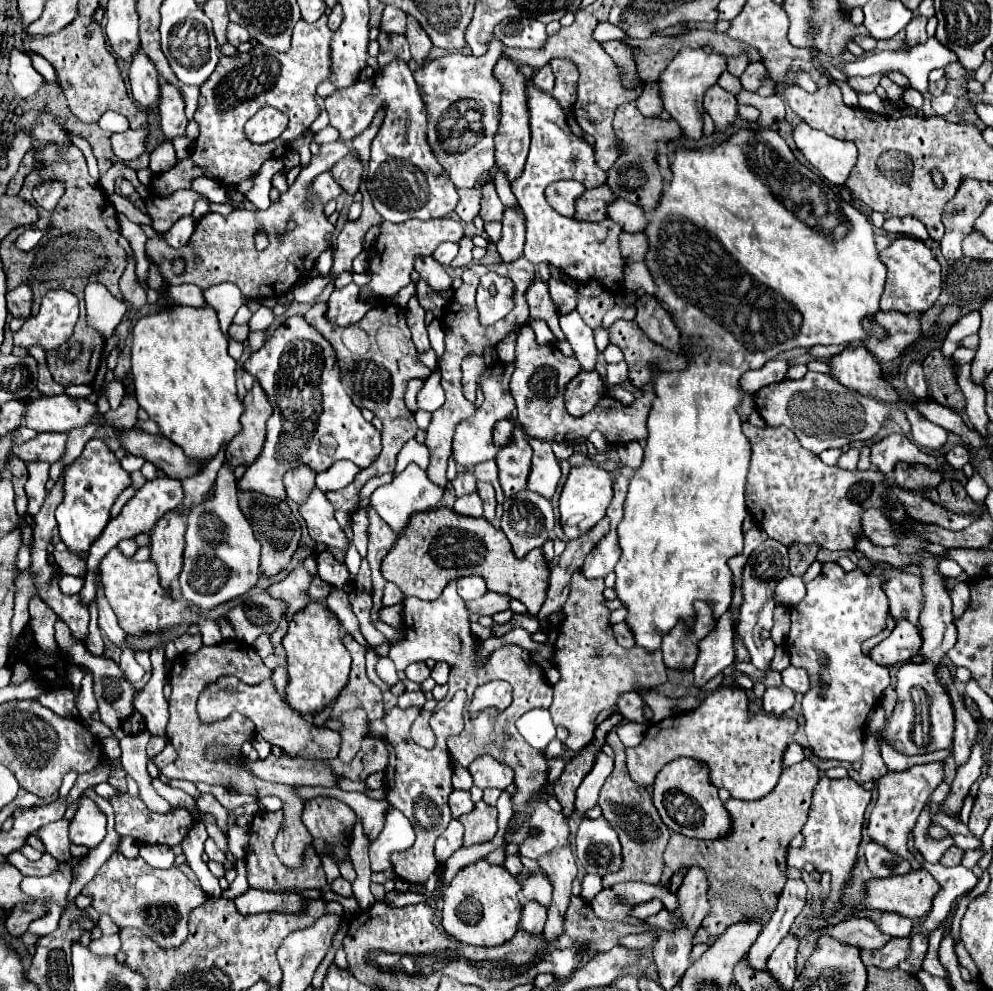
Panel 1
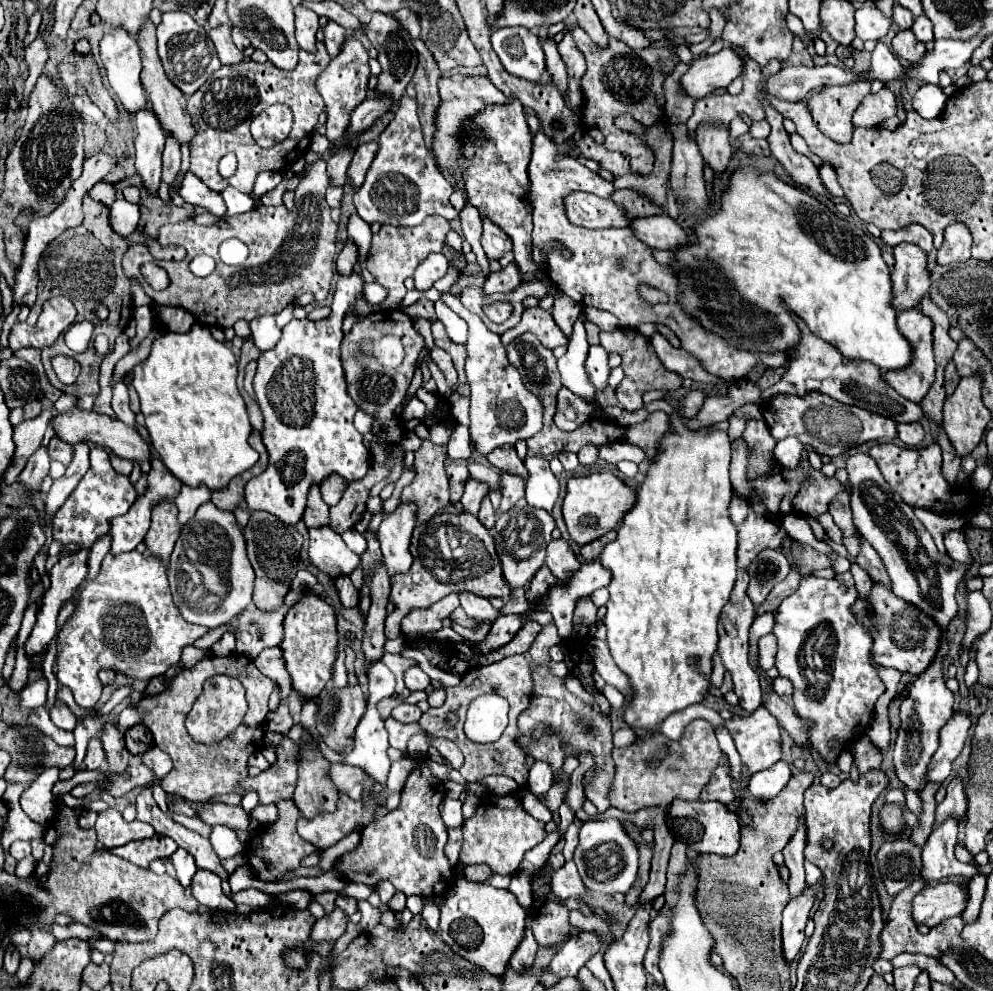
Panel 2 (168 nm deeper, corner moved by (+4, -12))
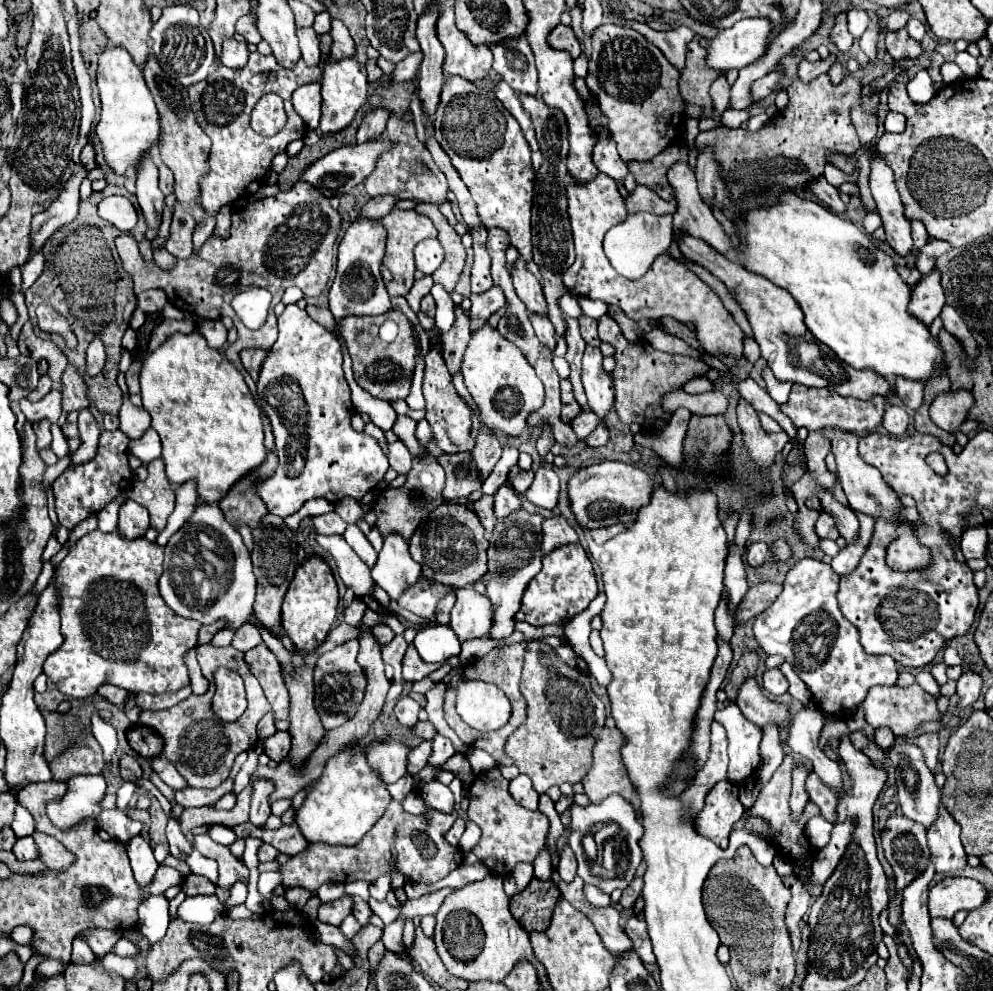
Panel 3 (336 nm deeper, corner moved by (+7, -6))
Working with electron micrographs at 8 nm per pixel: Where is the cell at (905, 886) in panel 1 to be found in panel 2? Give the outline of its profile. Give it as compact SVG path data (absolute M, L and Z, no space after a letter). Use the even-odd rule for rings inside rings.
M939 882L923 888L913 900L913 918L917 924L937 926L939 922L959 916L969 900L969 888L955 882Z

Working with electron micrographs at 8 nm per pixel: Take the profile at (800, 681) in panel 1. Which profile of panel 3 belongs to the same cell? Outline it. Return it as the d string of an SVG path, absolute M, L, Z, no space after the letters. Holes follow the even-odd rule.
M772 668L772 670L766 670L764 672L764 688L770 692L770 694L784 694L788 690L788 680L784 678L784 674L778 670L778 668Z

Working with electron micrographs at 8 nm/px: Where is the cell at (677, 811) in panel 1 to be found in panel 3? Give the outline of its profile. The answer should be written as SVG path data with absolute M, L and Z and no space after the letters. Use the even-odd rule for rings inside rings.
M724 780L718 782L706 796L704 808L696 814L696 832L720 848L728 848L732 826L744 816L744 806L738 800L738 786Z

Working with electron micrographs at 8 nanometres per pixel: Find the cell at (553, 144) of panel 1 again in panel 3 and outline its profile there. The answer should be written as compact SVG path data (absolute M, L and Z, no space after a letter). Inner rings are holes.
M598 174L590 182L570 182L566 186L566 196L568 196L568 218L576 246L576 262L564 270L562 282L572 296L580 294L584 298L616 304L632 320L640 318L658 320L662 316L672 316L682 324L692 324L700 346L708 354L724 356L724 364L730 368L738 366L738 362L744 358L742 328L724 308L718 294L708 284L704 284L694 272L690 272L684 264L668 256L658 256L648 268L648 274L644 274L638 280L628 280L624 276L618 276L616 270L612 270L608 258L602 252L602 240L604 234L612 226L624 222L628 214L624 210L624 202L616 188L616 182L610 176Z

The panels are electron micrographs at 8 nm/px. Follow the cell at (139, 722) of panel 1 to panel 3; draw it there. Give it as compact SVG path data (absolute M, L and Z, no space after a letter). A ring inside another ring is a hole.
M134 724L128 732L126 732L128 744L134 752L138 752L144 758L154 758L162 752L162 738L160 734L156 734L156 730L142 726L142 724Z

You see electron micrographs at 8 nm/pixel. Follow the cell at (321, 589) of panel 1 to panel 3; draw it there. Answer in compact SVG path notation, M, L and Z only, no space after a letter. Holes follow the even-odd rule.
M244 624L244 626L240 626L240 628L236 630L234 640L232 640L232 646L234 646L236 650L240 650L240 652L248 652L250 648L258 646L260 642L262 642L262 636L260 636L258 626L254 626L254 624Z

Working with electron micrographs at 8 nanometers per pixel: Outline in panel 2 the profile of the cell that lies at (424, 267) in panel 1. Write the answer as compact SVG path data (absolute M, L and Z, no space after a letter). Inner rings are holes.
M441 294L441 300L459 314L467 326L467 382L471 386L471 440L475 442L475 450L481 454L489 454L493 448L503 444L515 444L515 440L527 440L543 428L543 404L533 394L527 392L519 370L507 360L505 346L501 344L501 336L493 334L483 320L469 312L457 296Z

